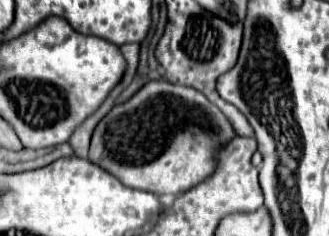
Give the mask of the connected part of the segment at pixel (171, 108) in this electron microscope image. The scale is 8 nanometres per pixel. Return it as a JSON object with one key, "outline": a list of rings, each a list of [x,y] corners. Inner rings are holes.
{"outline":[[[151,80],[147,82],[131,100],[117,104],[111,108],[111,112],[99,122],[99,126],[93,132],[93,140],[91,140],[91,150],[89,150],[89,160],[93,164],[99,164],[103,170],[111,172],[117,180],[121,180],[125,186],[135,188],[135,190],[145,190],[145,192],[153,192],[153,194],[179,194],[185,192],[187,188],[193,188],[195,184],[203,182],[207,176],[213,174],[215,170],[215,150],[219,146],[223,146],[225,142],[229,142],[235,136],[229,120],[223,116],[223,112],[219,112],[219,108],[215,104],[211,104],[201,92],[197,92],[195,88],[187,88],[187,86],[177,86],[177,84],[169,84],[167,80]]]}

